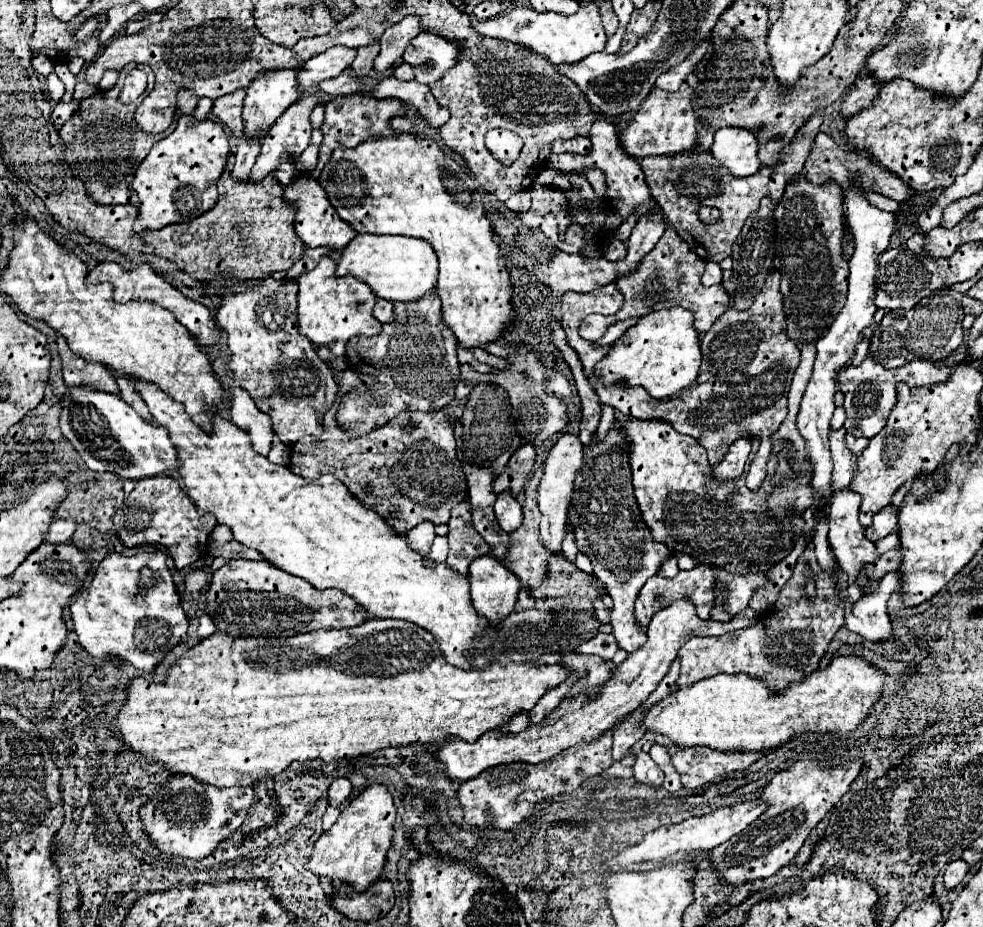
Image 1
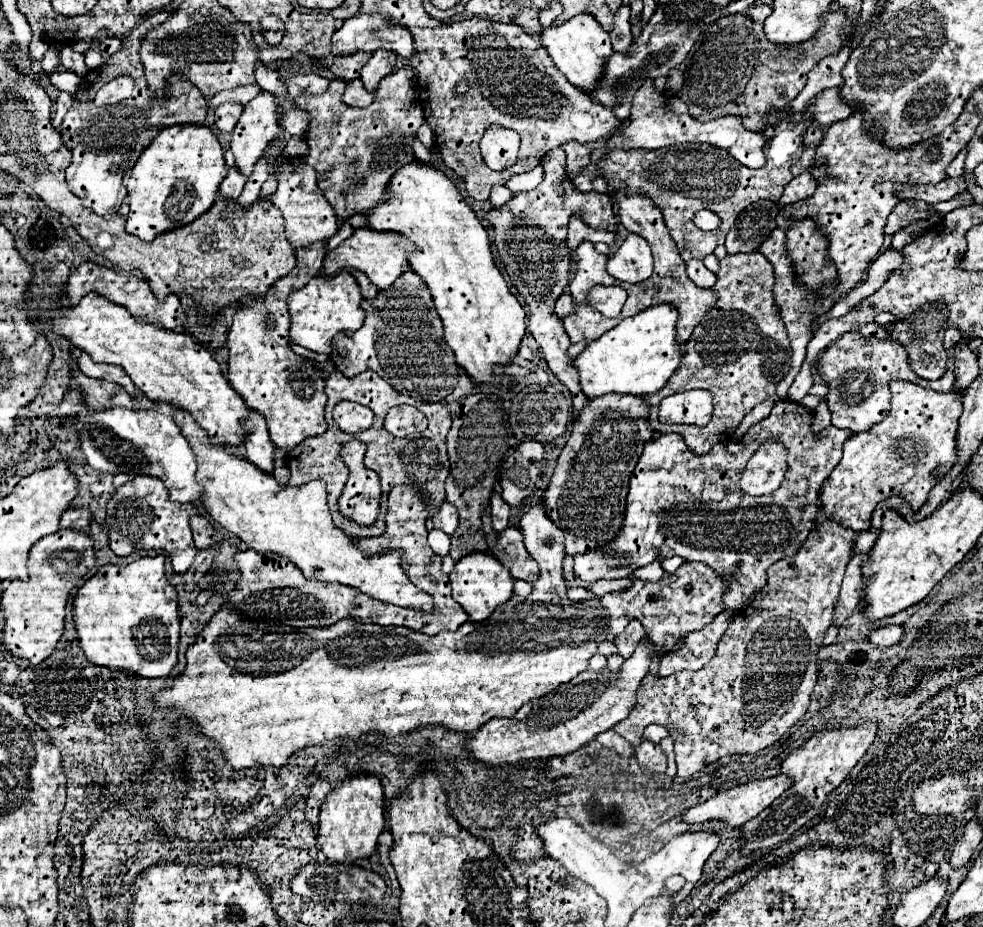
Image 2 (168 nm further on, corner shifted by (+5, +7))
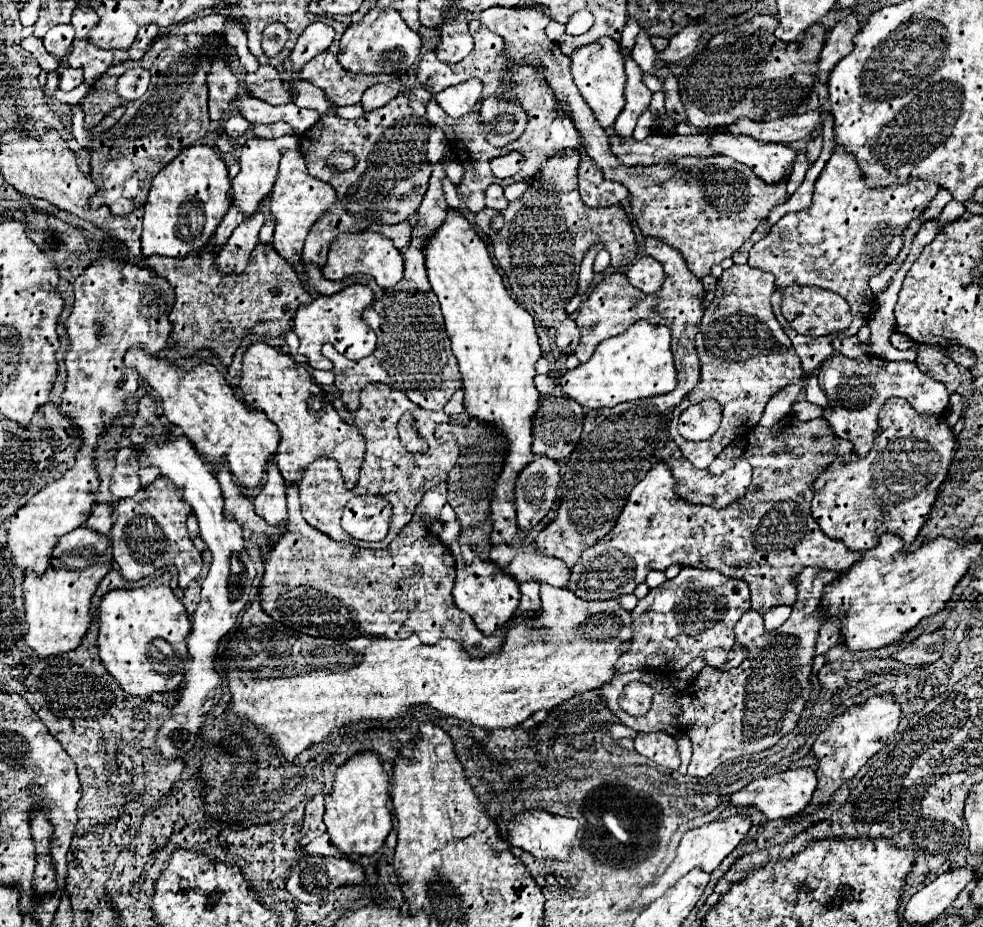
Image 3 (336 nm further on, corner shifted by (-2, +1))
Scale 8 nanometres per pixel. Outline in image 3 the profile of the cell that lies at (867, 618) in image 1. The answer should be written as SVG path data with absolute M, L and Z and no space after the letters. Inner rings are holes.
M940 630L918 636L912 644L902 648L894 658L908 666L928 666L934 664L944 654L944 634Z

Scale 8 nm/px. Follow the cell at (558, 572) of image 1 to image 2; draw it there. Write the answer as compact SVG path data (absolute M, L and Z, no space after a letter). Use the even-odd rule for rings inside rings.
M489 506L481 514L483 522L483 532L487 538L489 552L505 566L509 568L511 576L523 582L537 582L539 580L539 566L537 560L531 558L523 544L523 534L517 528L507 528L501 534L493 532L491 528L491 516L489 516Z

